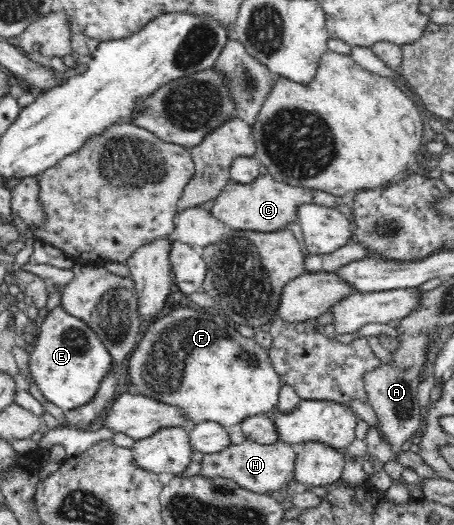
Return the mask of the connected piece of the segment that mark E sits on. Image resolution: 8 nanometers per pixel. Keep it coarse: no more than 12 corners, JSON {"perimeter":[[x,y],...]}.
{"perimeter":[[62,306],[34,334],[30,371],[64,411],[90,403],[114,362]]}

